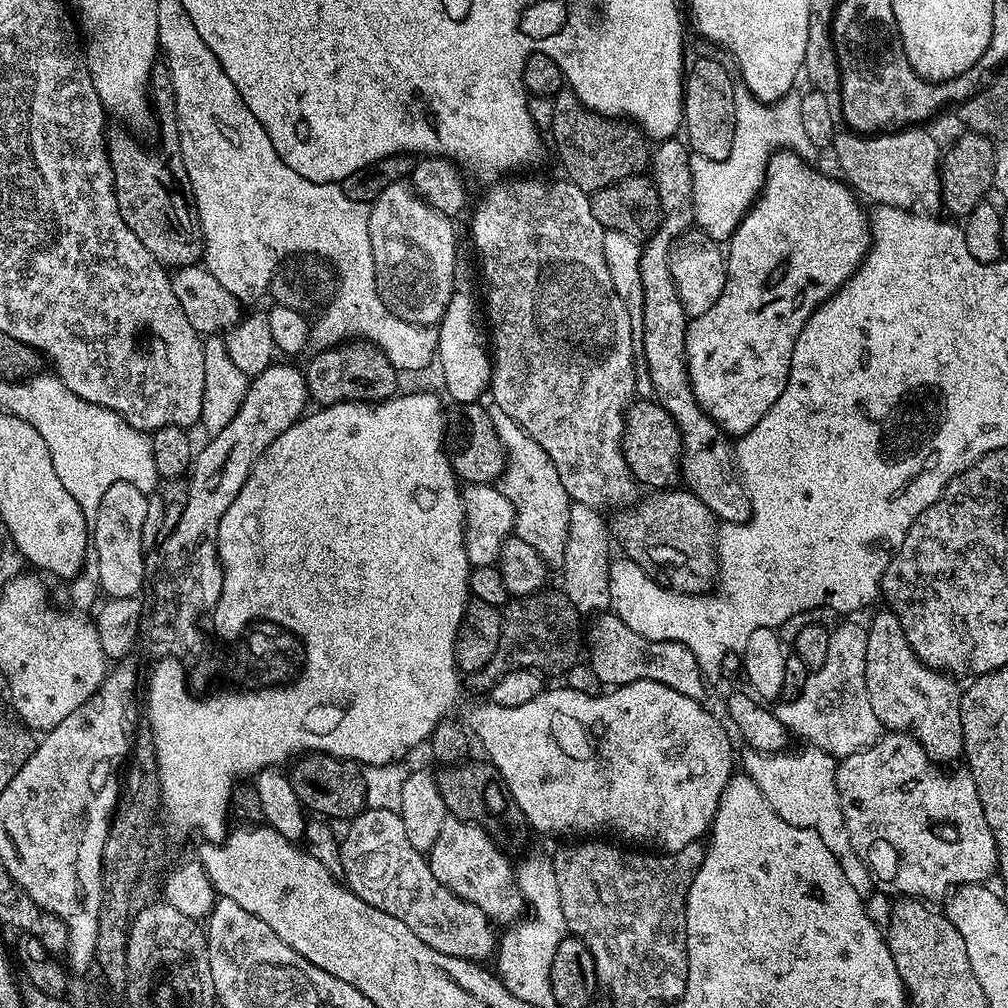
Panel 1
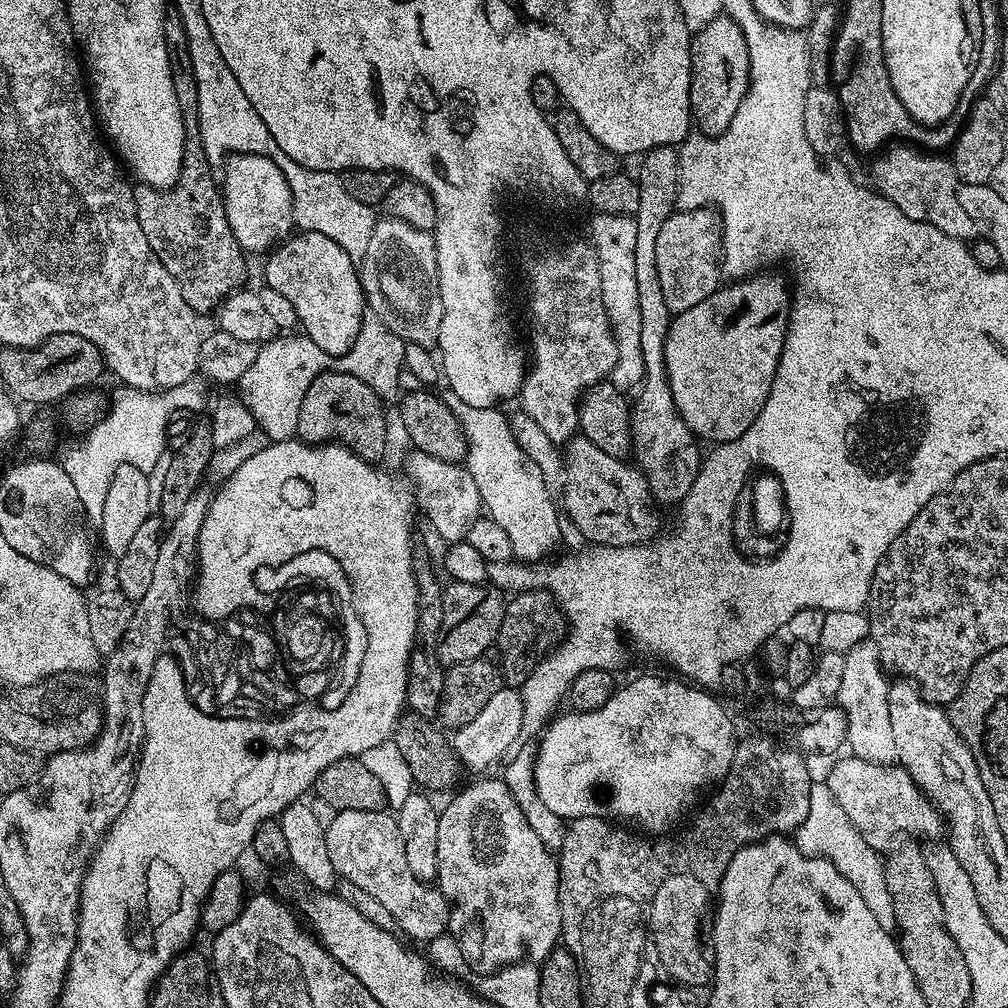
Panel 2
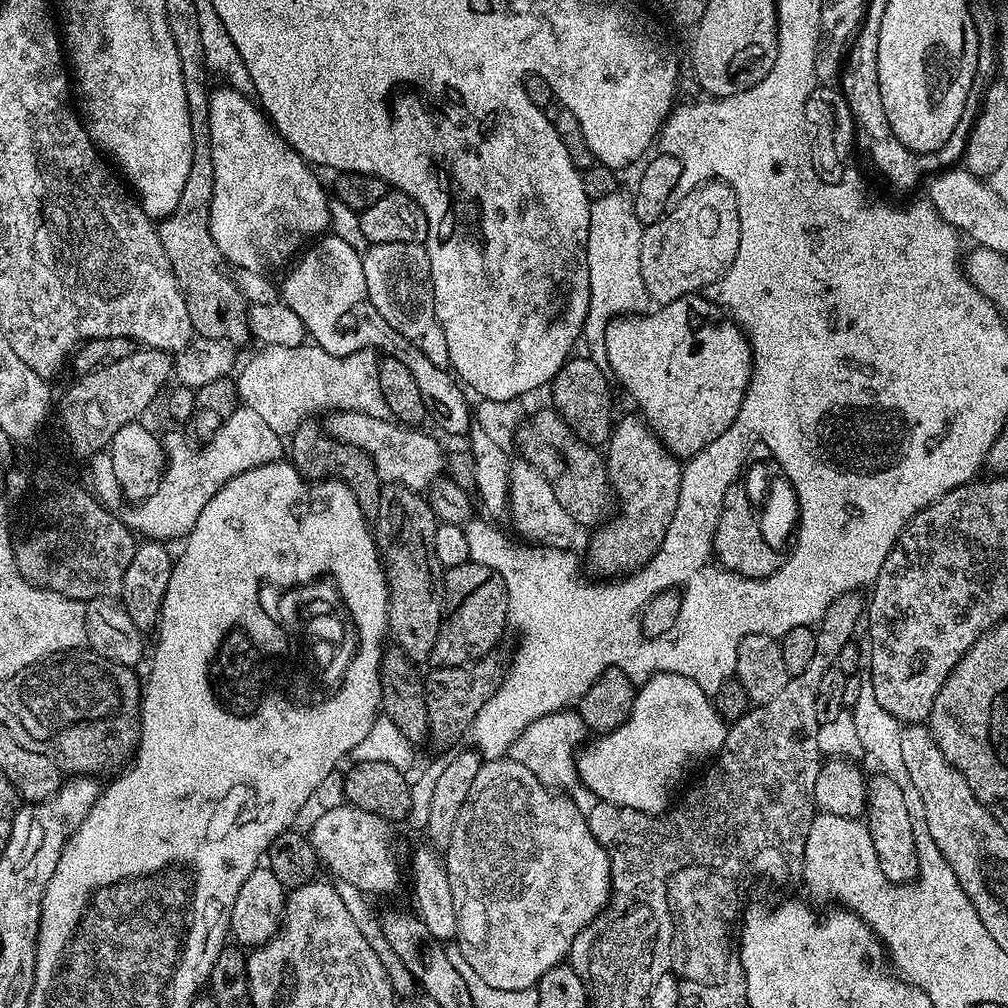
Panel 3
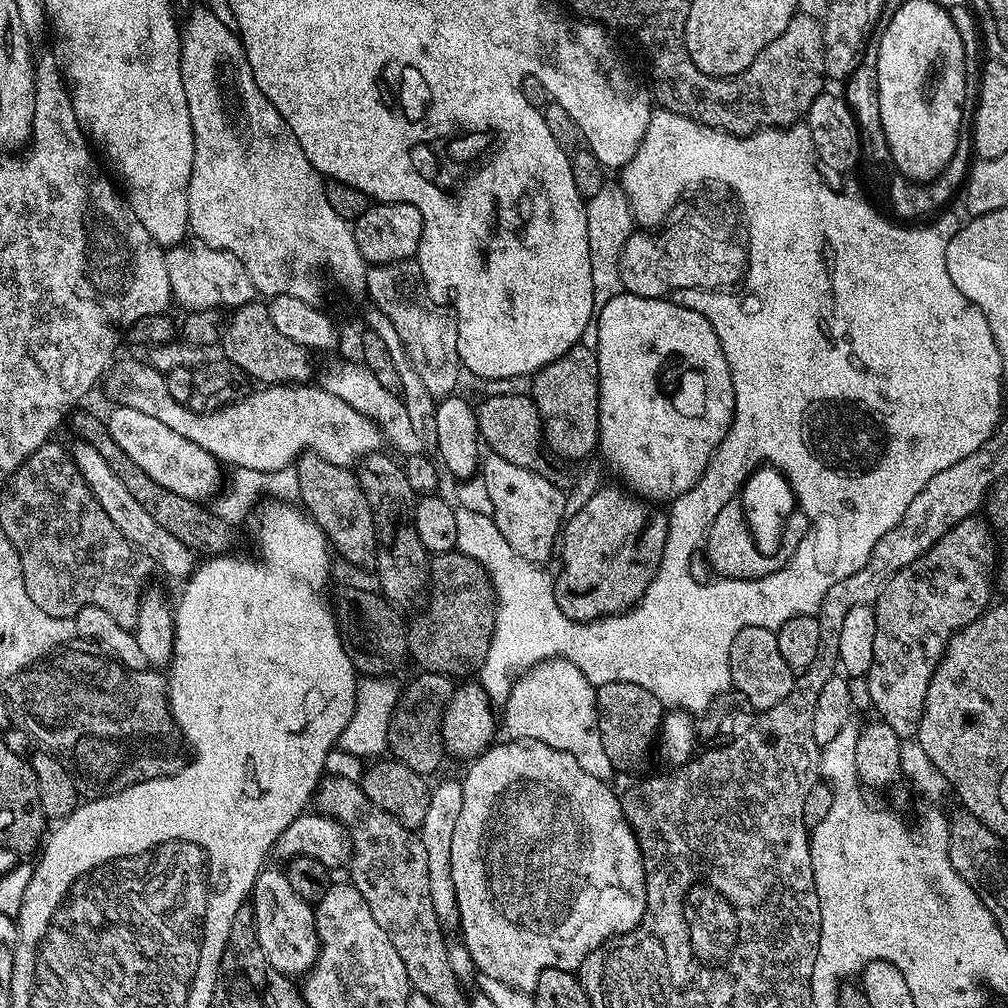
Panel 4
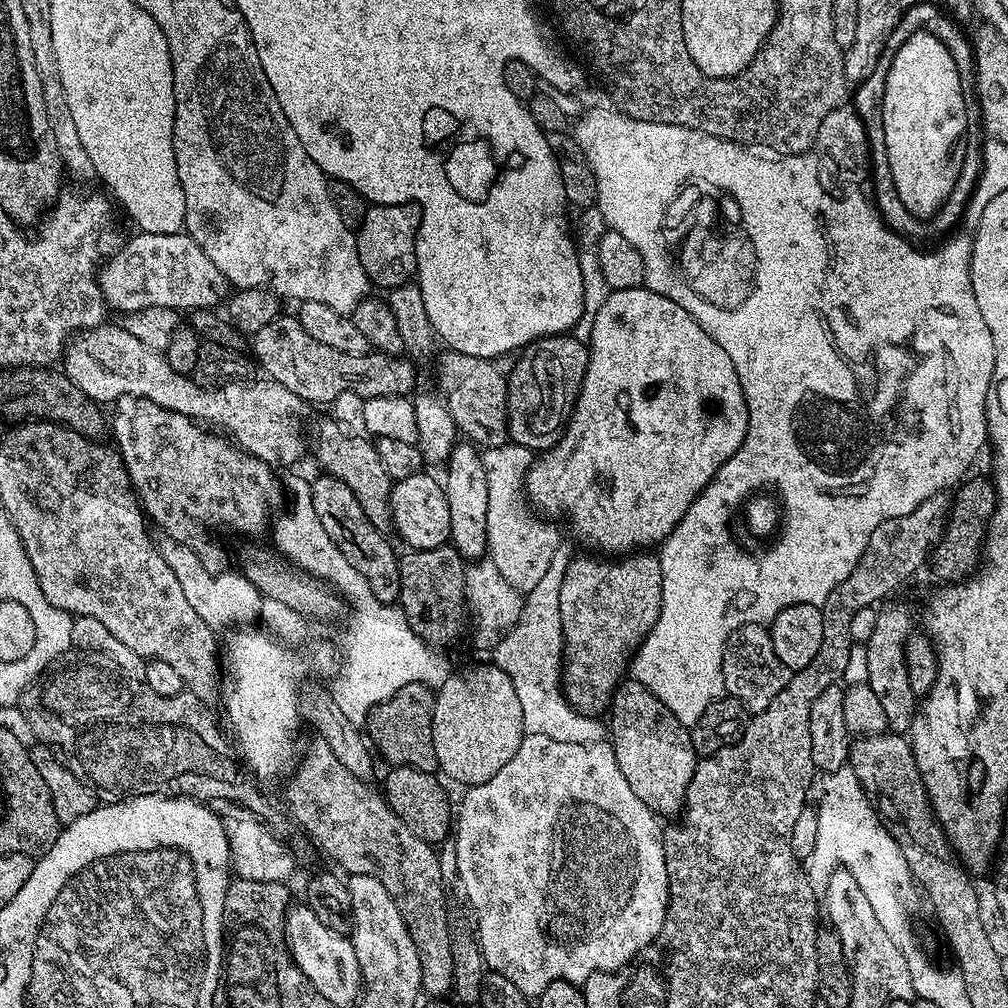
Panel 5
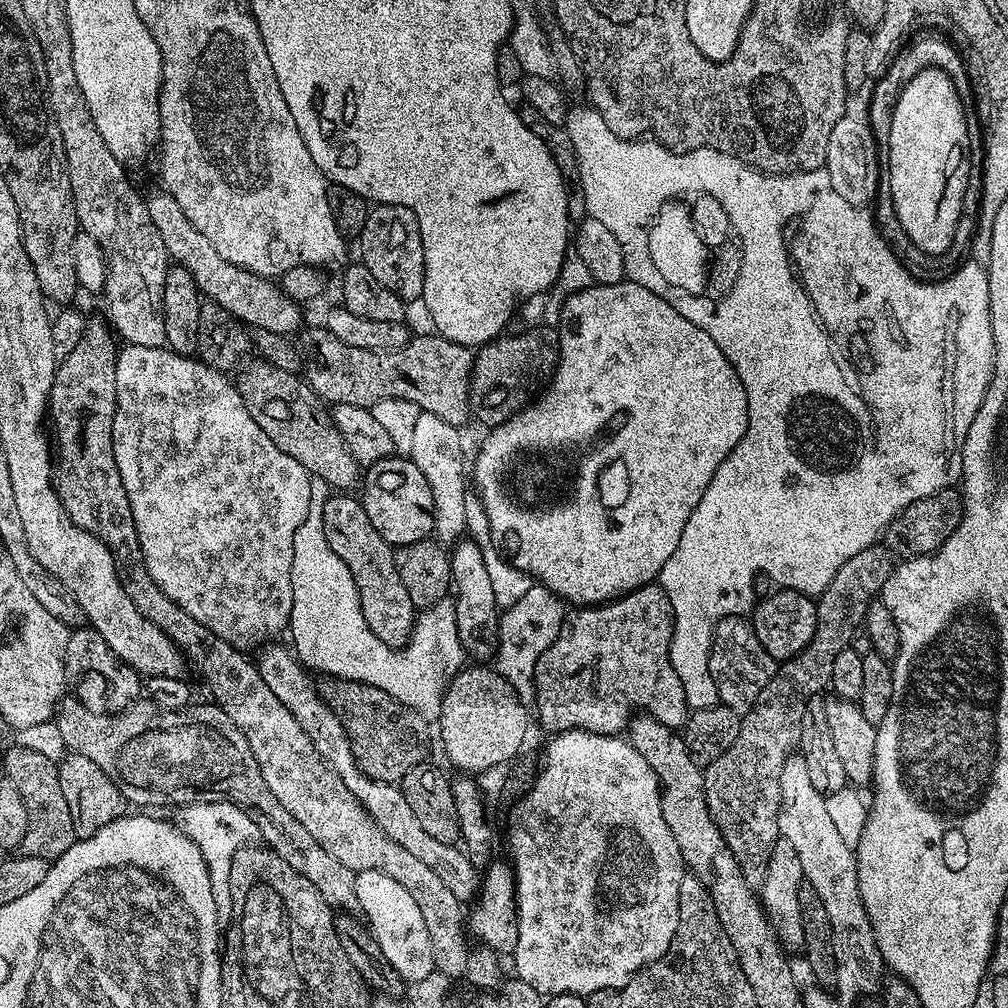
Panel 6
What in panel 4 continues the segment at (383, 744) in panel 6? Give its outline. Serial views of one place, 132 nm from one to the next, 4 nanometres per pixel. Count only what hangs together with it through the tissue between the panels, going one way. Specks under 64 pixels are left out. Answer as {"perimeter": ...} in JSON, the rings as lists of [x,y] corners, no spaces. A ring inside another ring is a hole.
{"perimeter":[[[420,670],[417,673],[417,676],[405,688],[402,688],[392,708],[387,751],[390,753],[391,759],[410,766],[410,770],[414,770],[419,776],[428,778],[431,777],[431,772],[439,770],[440,763],[443,762],[444,756],[446,757],[441,728],[443,726],[443,714],[447,709],[447,704],[450,702],[454,691],[454,680],[451,676],[443,676],[437,672]]]}

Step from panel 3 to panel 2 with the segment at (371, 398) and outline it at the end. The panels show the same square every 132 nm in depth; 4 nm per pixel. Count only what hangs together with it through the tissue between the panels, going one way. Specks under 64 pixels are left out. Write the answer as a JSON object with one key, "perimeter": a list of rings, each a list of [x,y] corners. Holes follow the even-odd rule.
{"perimeter":[[[366,318],[361,322],[358,338],[354,338],[344,356],[325,356],[318,346],[314,346],[311,338],[303,334],[292,336],[289,340],[277,338],[259,345],[254,366],[250,366],[250,370],[246,370],[238,382],[240,400],[248,409],[236,400],[224,400],[210,416],[215,447],[230,447],[253,435],[256,429],[272,442],[293,439],[298,430],[300,403],[302,398],[306,398],[306,390],[310,390],[310,382],[329,369],[354,374],[354,378],[362,378],[362,382],[366,382],[366,386],[370,386],[381,400],[395,401],[401,395],[400,372],[404,368],[404,345],[404,340],[398,338],[398,334],[375,318]],[[256,424],[261,429],[255,428]]]}

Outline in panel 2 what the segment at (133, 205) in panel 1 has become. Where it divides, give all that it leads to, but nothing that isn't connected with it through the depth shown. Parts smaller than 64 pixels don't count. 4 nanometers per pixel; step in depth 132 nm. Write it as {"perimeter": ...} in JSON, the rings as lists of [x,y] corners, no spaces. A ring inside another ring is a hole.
{"perimeter":[[[175,10],[164,15],[164,41],[172,67],[172,81],[176,96],[180,99],[182,126],[184,127],[184,157],[178,182],[172,188],[135,189],[138,226],[150,242],[150,250],[158,254],[158,262],[178,282],[182,298],[197,314],[211,313],[220,307],[231,292],[237,291],[244,280],[244,259],[246,253],[230,230],[226,218],[224,198],[218,187],[218,180],[212,177],[214,165],[208,161],[200,141],[198,126],[198,86],[190,62],[190,46],[186,42],[186,26]]]}

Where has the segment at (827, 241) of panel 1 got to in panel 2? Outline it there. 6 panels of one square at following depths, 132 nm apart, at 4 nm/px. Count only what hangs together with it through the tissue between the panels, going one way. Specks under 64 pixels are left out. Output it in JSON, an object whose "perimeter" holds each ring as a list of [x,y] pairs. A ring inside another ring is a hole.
{"perimeter":[[[764,270],[745,279],[725,283],[717,288],[714,294],[710,294],[710,298],[702,298],[702,302],[698,302],[698,306],[690,306],[690,310],[682,310],[672,317],[672,324],[668,327],[666,350],[664,351],[670,390],[674,394],[674,406],[680,411],[680,416],[685,420],[686,426],[701,441],[712,440],[713,445],[718,445],[730,442],[734,438],[742,438],[742,434],[746,434],[746,430],[750,430],[754,418],[758,418],[758,414],[770,394],[770,386],[774,382],[774,374],[778,370],[778,362],[784,349],[784,339],[788,329],[788,315],[792,309],[792,293],[789,281],[787,284],[782,277],[771,276],[772,274],[771,271]]]}

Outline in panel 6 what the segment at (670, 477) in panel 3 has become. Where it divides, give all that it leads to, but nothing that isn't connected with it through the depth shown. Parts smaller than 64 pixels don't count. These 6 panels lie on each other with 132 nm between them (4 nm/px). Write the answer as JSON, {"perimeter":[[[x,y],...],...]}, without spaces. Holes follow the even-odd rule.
{"perimeter":[[[653,582],[607,604],[573,607],[556,635],[553,643],[556,648],[552,645],[549,648],[560,652],[560,656],[552,656],[552,668],[556,668],[556,672],[572,672],[576,664],[568,664],[568,660],[576,660],[576,652],[580,652],[580,656],[596,656],[596,672],[600,672],[600,680],[604,680],[608,692],[620,692],[620,696],[636,700],[638,710],[676,730],[685,723],[690,709],[684,700],[682,682],[668,658],[671,641],[670,598],[659,583]]]}

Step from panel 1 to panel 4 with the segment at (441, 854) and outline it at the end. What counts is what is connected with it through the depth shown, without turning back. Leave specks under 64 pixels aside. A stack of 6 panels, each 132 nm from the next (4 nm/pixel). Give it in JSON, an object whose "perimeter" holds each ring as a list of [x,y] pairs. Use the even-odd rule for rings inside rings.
{"perimeter":[[[505,739],[504,744],[499,742],[493,743],[485,748],[480,755],[476,756],[468,765],[468,773],[462,776],[464,789],[462,790],[462,814],[458,814],[458,822],[454,825],[454,839],[450,842],[450,874],[454,877],[454,894],[458,898],[458,910],[460,911],[460,927],[459,935],[462,934],[462,943],[466,950],[469,951],[470,958],[476,964],[477,973],[480,976],[489,976],[490,978],[498,978],[498,982],[506,982],[506,986],[514,986],[523,992],[532,992],[538,982],[538,974],[542,974],[542,970],[547,968],[557,968],[558,970],[566,970],[567,972],[576,972],[580,963],[587,958],[589,949],[593,944],[597,944],[601,937],[608,936],[608,933],[619,931],[625,928],[638,927],[644,917],[646,910],[646,886],[644,885],[644,863],[642,862],[642,854],[640,847],[636,841],[636,833],[632,827],[628,825],[628,819],[624,816],[624,805],[621,797],[612,793],[612,784],[600,780],[592,774],[588,774],[582,766],[578,766],[578,762],[570,754],[566,754],[562,750],[554,750],[550,746],[546,746],[537,740],[509,740]]]}

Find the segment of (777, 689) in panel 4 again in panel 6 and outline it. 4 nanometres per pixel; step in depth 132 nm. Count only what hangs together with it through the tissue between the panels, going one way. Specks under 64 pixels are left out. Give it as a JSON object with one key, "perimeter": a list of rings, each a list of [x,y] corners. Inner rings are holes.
{"perimeter":[[[727,616],[716,623],[708,669],[710,678],[714,678],[716,698],[721,705],[739,714],[750,712],[758,694],[762,694],[766,682],[772,680],[777,667],[777,661],[766,654],[762,642],[758,642],[756,631],[745,617]]]}

